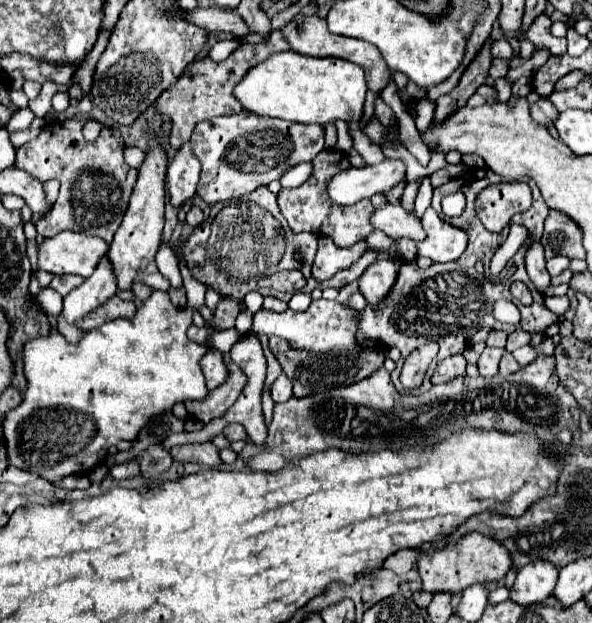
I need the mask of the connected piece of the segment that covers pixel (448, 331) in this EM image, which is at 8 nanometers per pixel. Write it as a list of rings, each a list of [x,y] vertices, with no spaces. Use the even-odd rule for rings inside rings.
[[[466,172],[460,178],[450,180],[446,186],[440,186],[440,190],[434,188],[432,208],[436,212],[440,212],[438,202],[442,200],[442,196],[446,192],[454,192],[454,190],[464,192],[468,198],[468,204],[466,204],[466,210],[462,212],[462,216],[458,216],[458,218],[444,216],[444,220],[448,220],[450,224],[460,226],[464,230],[470,228],[468,230],[470,242],[468,242],[468,248],[462,254],[462,258],[448,262],[448,264],[432,264],[426,270],[418,268],[414,262],[400,264],[398,282],[394,284],[390,298],[386,298],[386,302],[382,302],[382,306],[378,306],[378,310],[366,306],[366,310],[360,312],[358,342],[362,342],[362,346],[386,346],[386,348],[396,346],[396,348],[400,348],[400,352],[402,352],[400,364],[418,346],[438,342],[440,352],[438,352],[436,360],[440,362],[454,354],[462,354],[470,346],[472,336],[480,328],[488,326],[490,330],[502,330],[502,324],[494,318],[492,308],[498,298],[510,298],[508,284],[490,282],[488,278],[484,278],[476,272],[474,264],[480,260],[480,254],[484,254],[484,256],[494,254],[496,248],[502,244],[502,240],[508,236],[510,228],[506,226],[500,234],[494,234],[482,226],[482,222],[478,220],[478,216],[474,212],[474,198],[470,198],[470,192],[480,192],[480,188],[472,188],[472,172]],[[442,188],[448,188],[448,190],[442,192]]]

